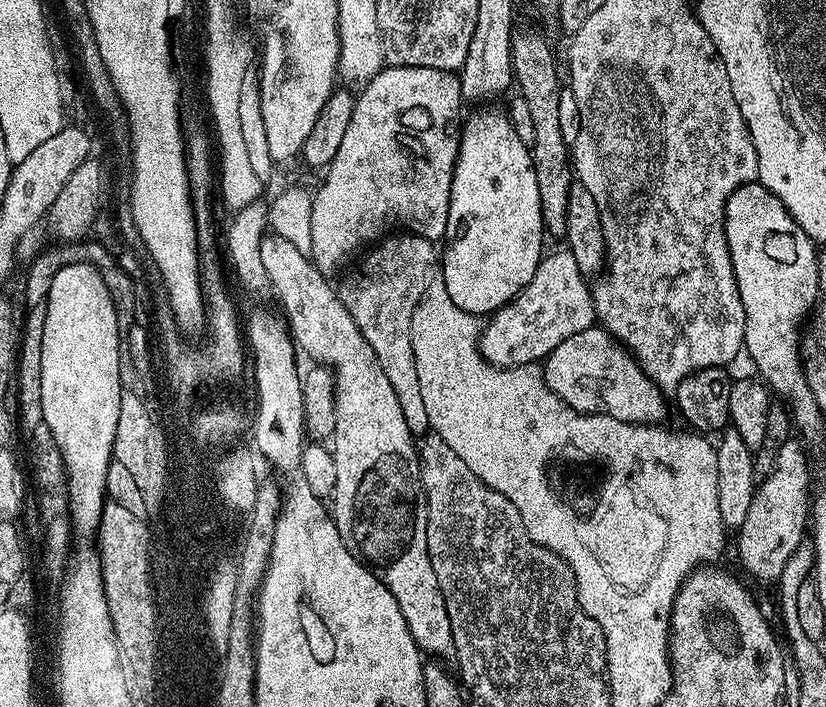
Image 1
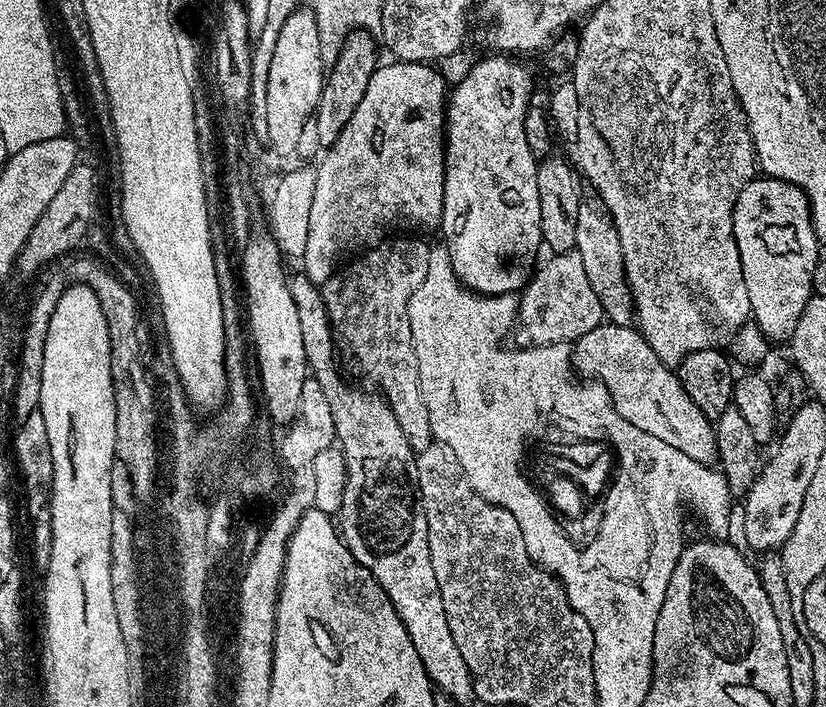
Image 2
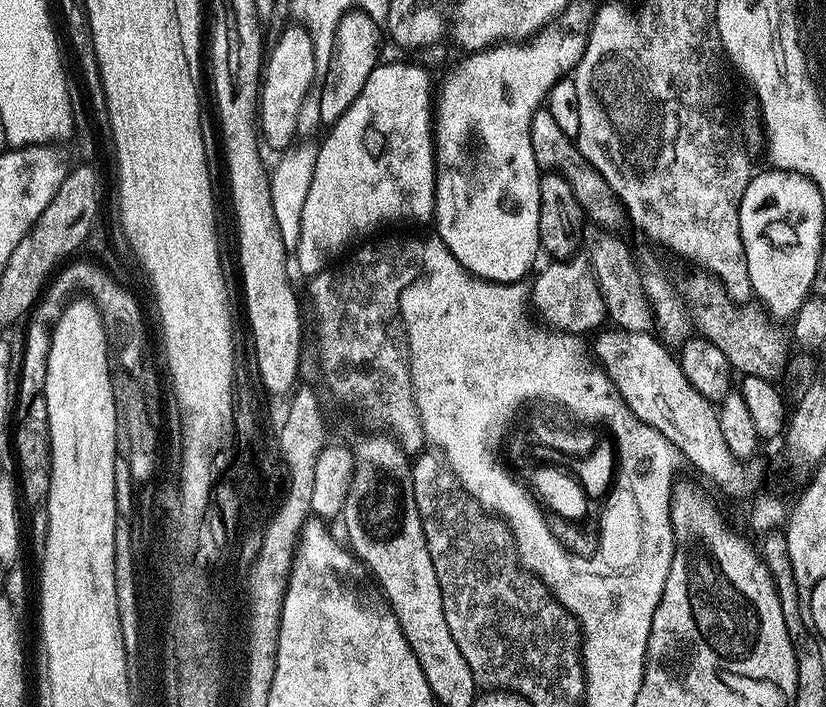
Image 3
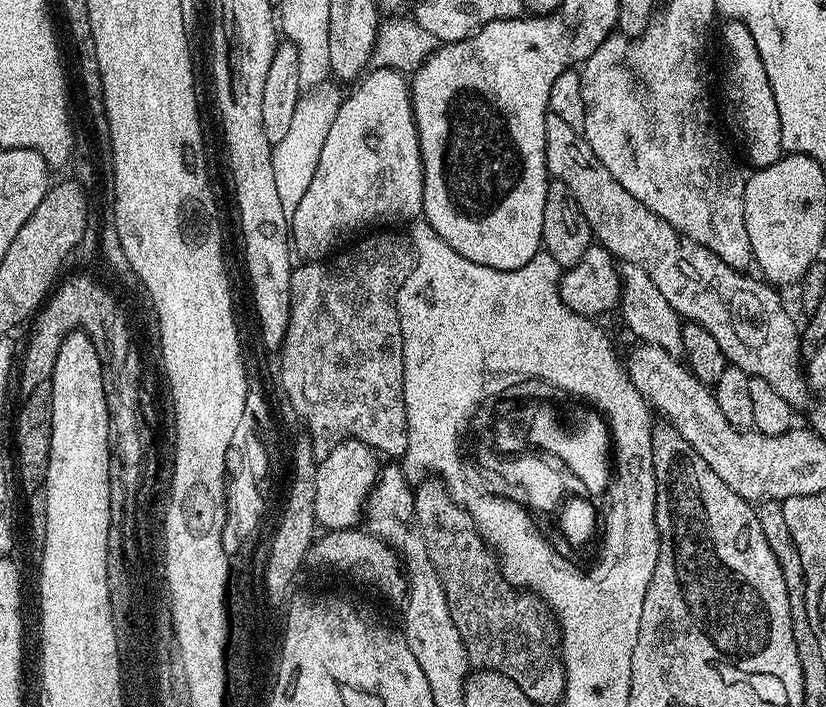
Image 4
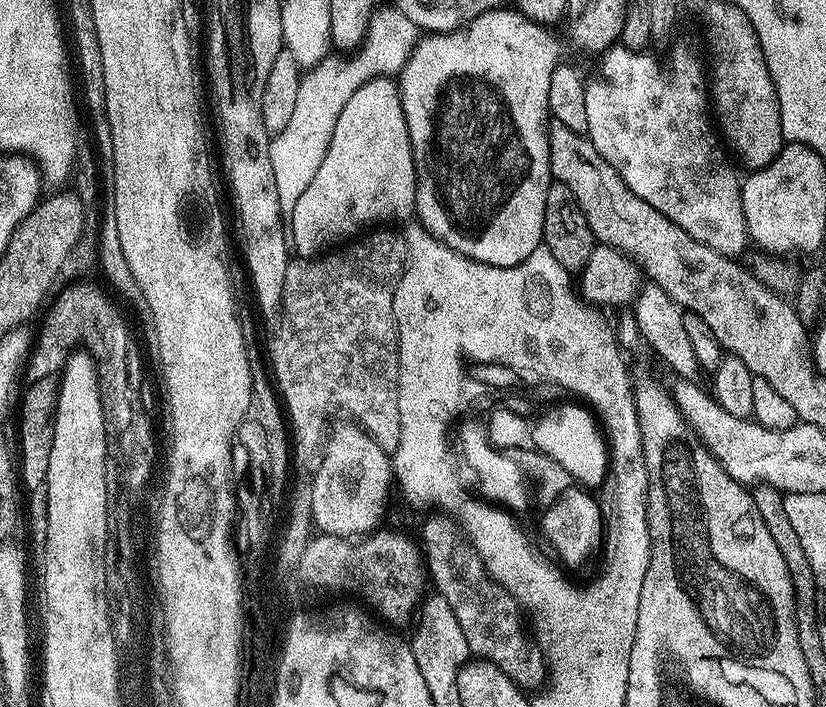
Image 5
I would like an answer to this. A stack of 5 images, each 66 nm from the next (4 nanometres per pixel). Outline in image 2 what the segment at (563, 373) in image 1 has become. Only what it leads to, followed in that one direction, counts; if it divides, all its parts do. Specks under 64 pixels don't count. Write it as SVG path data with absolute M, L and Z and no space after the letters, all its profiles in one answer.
M601 323L596 329L574 341L572 366L581 377L602 383L610 394L612 404L632 426L662 438L674 449L682 451L700 463L713 463L717 459L715 425L697 406L685 390L679 375L658 358L635 327Z

